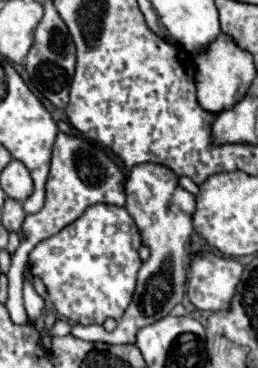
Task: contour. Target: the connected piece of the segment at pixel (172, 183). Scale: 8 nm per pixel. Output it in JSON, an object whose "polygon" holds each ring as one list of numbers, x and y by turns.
{"polygon":[[138,164,132,168,126,180,126,210,140,228,142,242,150,248,150,258,138,270,138,286,130,306,126,308,122,320,114,332,106,332,102,326,72,326,72,334,88,342,106,344,136,344,136,334,140,328,158,322,168,316,170,310,182,302,186,274,190,268,190,234,192,234,192,214,196,200,190,192,178,186,178,176,158,164]]}

